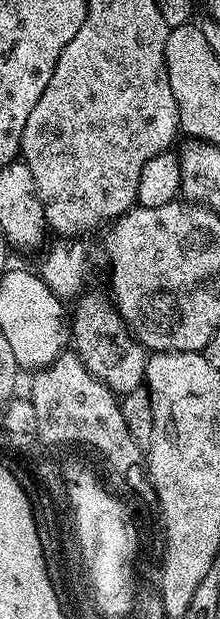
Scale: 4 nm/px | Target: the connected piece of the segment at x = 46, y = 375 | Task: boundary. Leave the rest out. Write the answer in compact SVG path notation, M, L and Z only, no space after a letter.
M73 351L63 352L54 363L35 371L31 376L34 377L30 380L28 399L33 405L37 405L43 438L55 439L69 434L80 437L82 420L90 420L100 422L100 426L106 426L106 422L112 426L114 422L114 426L118 426L118 444L122 444L122 438L128 435L124 432L129 430L124 422L124 414L121 413L119 397L105 382L93 376Z

